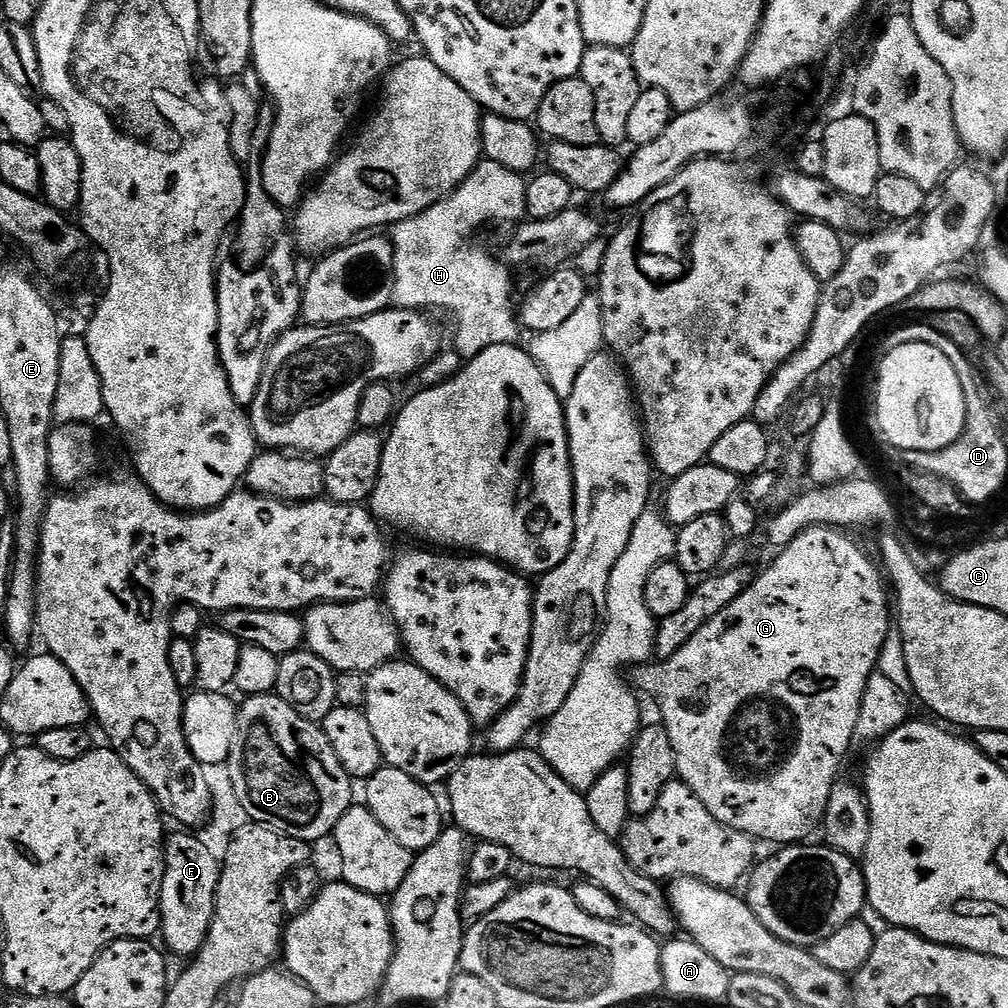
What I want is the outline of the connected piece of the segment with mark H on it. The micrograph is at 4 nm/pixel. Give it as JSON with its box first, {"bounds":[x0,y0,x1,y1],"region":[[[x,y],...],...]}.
{"bounds":[391,158,528,361],"region":[[[484,158],[446,199],[391,229],[396,270],[395,307],[441,308],[449,312],[456,323],[456,348],[465,361],[474,359],[490,346],[517,343],[518,312],[514,304],[512,308],[509,265],[503,259],[488,256],[486,249],[468,239],[491,220],[523,221],[528,210],[527,189],[521,173]]]}

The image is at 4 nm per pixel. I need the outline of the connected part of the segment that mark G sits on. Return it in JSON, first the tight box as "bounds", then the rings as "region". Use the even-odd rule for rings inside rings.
{"bounds":[630,527,894,846],"region":[[[833,527],[810,528],[798,534],[789,545],[775,553],[776,561],[761,576],[759,573],[741,596],[726,606],[726,610],[710,618],[710,622],[706,622],[706,626],[702,626],[702,630],[698,630],[698,634],[694,634],[694,638],[690,638],[690,642],[678,650],[678,654],[668,660],[645,662],[633,667],[630,672],[631,683],[641,693],[649,692],[660,707],[659,719],[670,734],[670,746],[674,746],[676,776],[686,786],[690,786],[698,798],[702,798],[706,810],[710,810],[718,822],[734,830],[742,830],[757,842],[769,840],[776,844],[772,846],[798,844],[807,841],[811,837],[808,835],[821,827],[826,802],[830,802],[832,788],[841,775],[840,767],[848,756],[848,747],[853,747],[856,739],[858,714],[868,679],[877,671],[880,651],[888,640],[888,627],[894,624],[894,616],[890,611],[890,592],[881,569],[877,565],[876,569],[871,558],[848,536],[847,531]]]}

